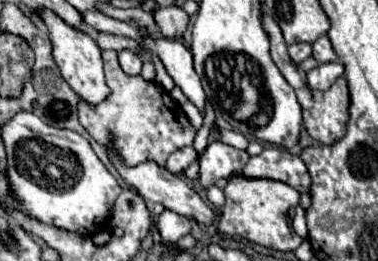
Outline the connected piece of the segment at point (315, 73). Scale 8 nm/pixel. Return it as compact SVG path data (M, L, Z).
M339 62L321 64L307 72L307 86L311 90L327 90L341 74L343 74L343 66Z

